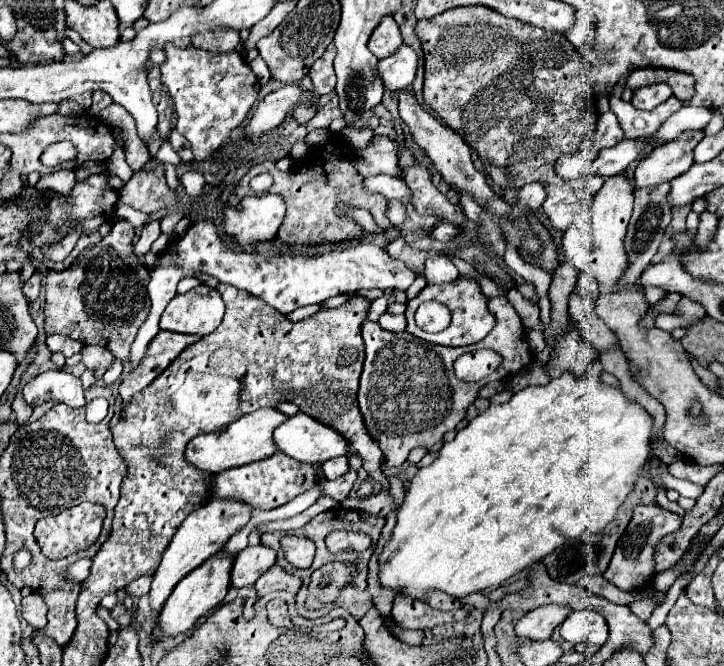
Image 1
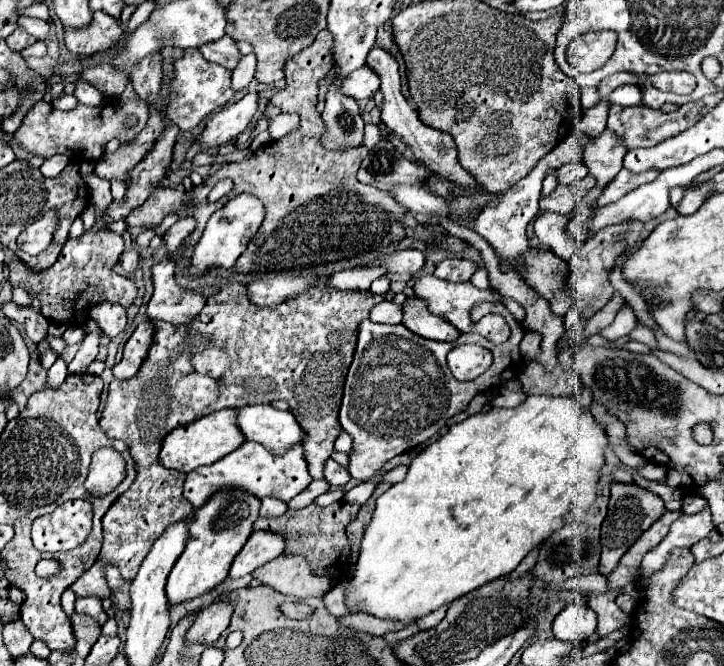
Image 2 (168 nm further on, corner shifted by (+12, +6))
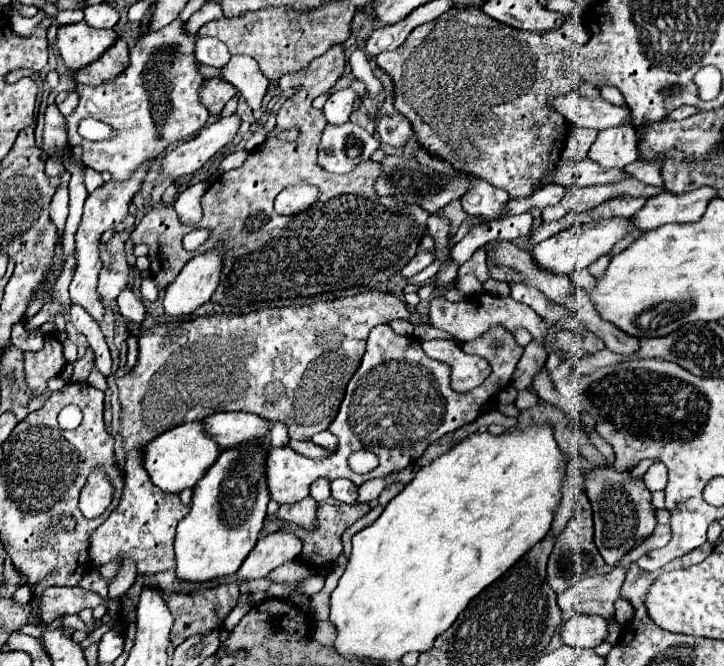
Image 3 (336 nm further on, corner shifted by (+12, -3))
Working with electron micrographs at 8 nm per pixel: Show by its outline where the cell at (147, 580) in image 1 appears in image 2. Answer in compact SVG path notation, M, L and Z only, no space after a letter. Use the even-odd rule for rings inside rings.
M114 566L108 568L108 572L106 572L106 580L108 580L108 586L110 586L112 590L116 590L116 588L120 588L120 586L126 584L126 580L120 576L120 572L118 572Z

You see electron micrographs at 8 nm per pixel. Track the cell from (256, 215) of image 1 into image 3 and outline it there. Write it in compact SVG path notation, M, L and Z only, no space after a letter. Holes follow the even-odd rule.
M212 249L188 261L174 283L166 287L162 301L164 313L168 317L180 319L202 307L218 287L220 269L222 255L218 253L218 249Z

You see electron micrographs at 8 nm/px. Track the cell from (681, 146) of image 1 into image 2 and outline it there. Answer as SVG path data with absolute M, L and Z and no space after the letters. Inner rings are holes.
M622 168L622 170L618 172L618 176L604 188L604 192L602 192L598 204L604 206L604 204L612 204L612 202L620 200L620 198L626 196L630 190L634 190L634 188L646 184L646 182L652 182L658 174L660 174L660 172L656 172L656 170L636 174L636 172L628 172L626 168Z

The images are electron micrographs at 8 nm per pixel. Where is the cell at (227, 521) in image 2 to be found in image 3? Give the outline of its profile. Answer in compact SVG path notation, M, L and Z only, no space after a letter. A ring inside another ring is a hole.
M270 437L244 441L244 445L234 445L234 449L224 449L214 465L208 467L206 475L196 483L190 503L190 513L178 523L176 529L176 573L186 581L208 581L218 575L234 575L242 561L248 557L258 541L264 527L268 497L268 483L264 481L264 453L270 449Z

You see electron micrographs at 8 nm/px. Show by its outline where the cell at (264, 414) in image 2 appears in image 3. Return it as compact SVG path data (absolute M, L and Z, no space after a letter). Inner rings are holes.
M212 413L202 419L204 431L222 449L242 441L264 437L270 431L270 421L254 413Z

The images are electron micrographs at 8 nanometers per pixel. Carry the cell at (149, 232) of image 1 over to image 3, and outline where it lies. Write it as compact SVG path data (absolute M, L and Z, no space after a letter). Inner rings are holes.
M124 289L118 295L116 303L118 303L118 309L120 309L120 313L122 313L124 319L132 321L136 327L142 327L142 321L146 319L146 307L142 305L142 301L132 291Z

